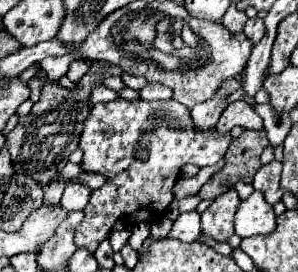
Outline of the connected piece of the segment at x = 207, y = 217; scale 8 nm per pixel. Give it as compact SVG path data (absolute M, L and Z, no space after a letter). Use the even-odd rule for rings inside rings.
M229 188L225 194L217 196L211 206L203 212L201 232L215 238L215 242L227 242L233 234L233 216L241 204L241 198L235 188Z

